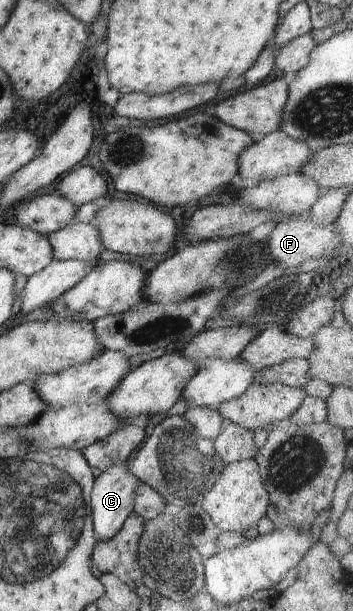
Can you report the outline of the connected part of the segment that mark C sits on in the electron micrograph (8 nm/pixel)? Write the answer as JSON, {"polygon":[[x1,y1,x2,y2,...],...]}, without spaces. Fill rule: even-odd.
{"polygon":[[129,462,112,465,102,470,99,477,95,478,89,503,97,542,111,539,121,531,124,521,134,512,134,495,140,483,140,479,131,471]]}

